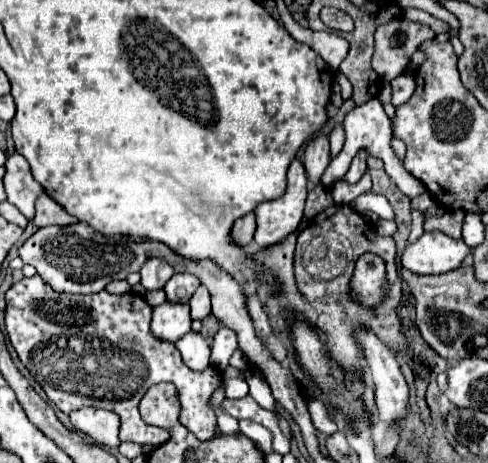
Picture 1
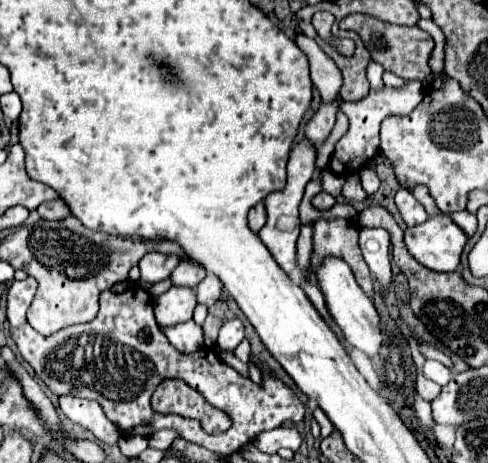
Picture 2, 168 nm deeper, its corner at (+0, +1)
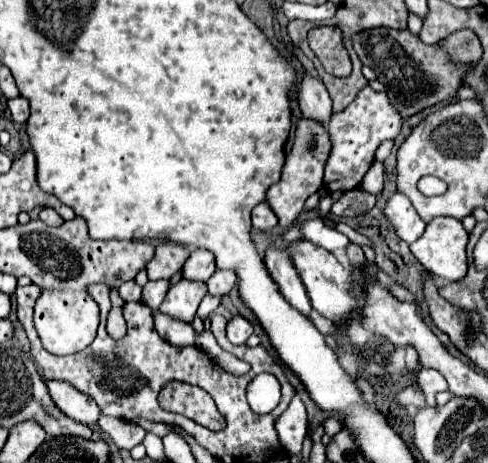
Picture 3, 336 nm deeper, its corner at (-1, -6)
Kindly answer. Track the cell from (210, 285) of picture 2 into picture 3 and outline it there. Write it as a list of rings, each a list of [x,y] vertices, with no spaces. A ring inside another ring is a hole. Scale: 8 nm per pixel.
[[[217,270],[217,272],[207,280],[209,294],[213,294],[213,296],[225,296],[225,294],[229,294],[229,290],[235,286],[235,282],[237,282],[235,272],[231,272],[231,270]]]

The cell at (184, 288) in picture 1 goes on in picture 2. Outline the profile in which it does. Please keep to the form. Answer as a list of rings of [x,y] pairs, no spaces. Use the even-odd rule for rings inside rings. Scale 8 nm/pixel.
[[[186,259],[186,261],[180,261],[178,263],[178,267],[172,271],[172,277],[170,279],[172,279],[172,285],[194,289],[204,277],[206,277],[204,267],[200,267],[192,259]]]

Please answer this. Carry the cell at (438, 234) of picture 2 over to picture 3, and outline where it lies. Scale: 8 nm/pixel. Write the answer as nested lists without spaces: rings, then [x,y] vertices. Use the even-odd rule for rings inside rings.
[[[439,216],[435,220],[431,220],[423,232],[423,236],[419,240],[415,240],[411,244],[411,252],[415,254],[415,258],[435,276],[441,276],[449,282],[461,280],[467,274],[467,232],[461,224],[461,220],[451,218],[451,216]]]

